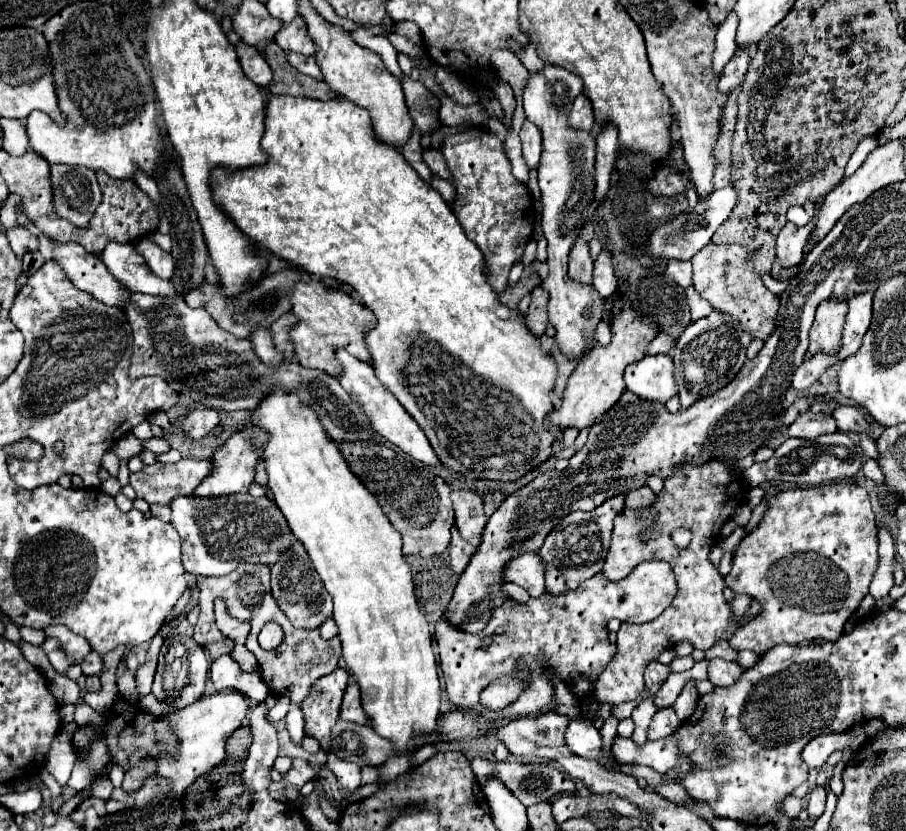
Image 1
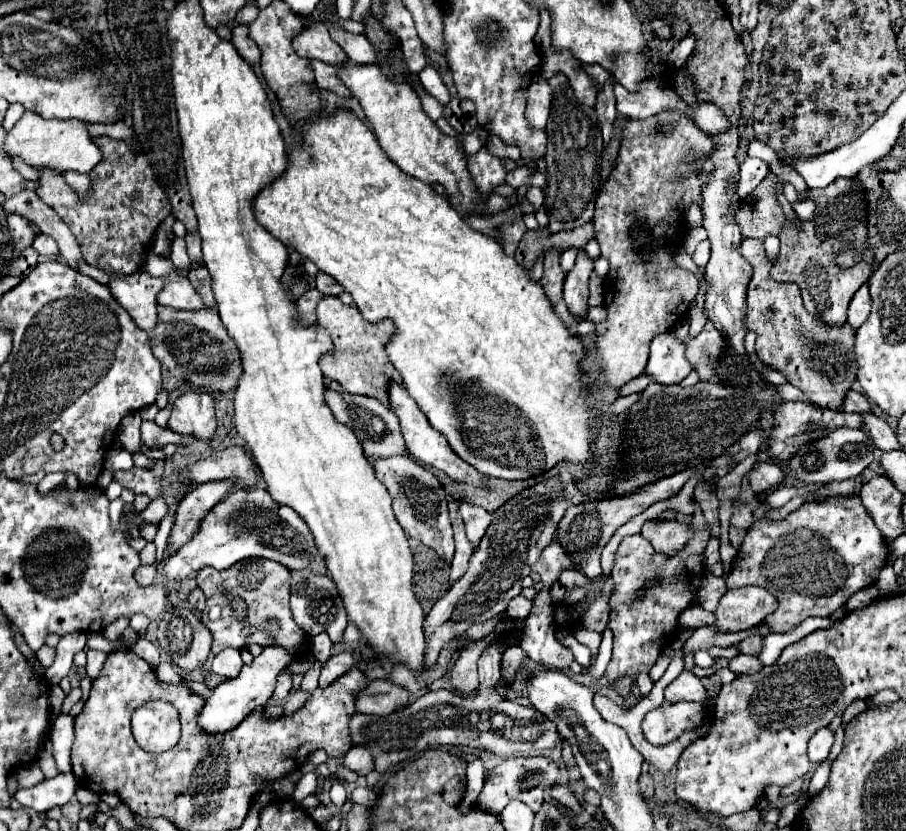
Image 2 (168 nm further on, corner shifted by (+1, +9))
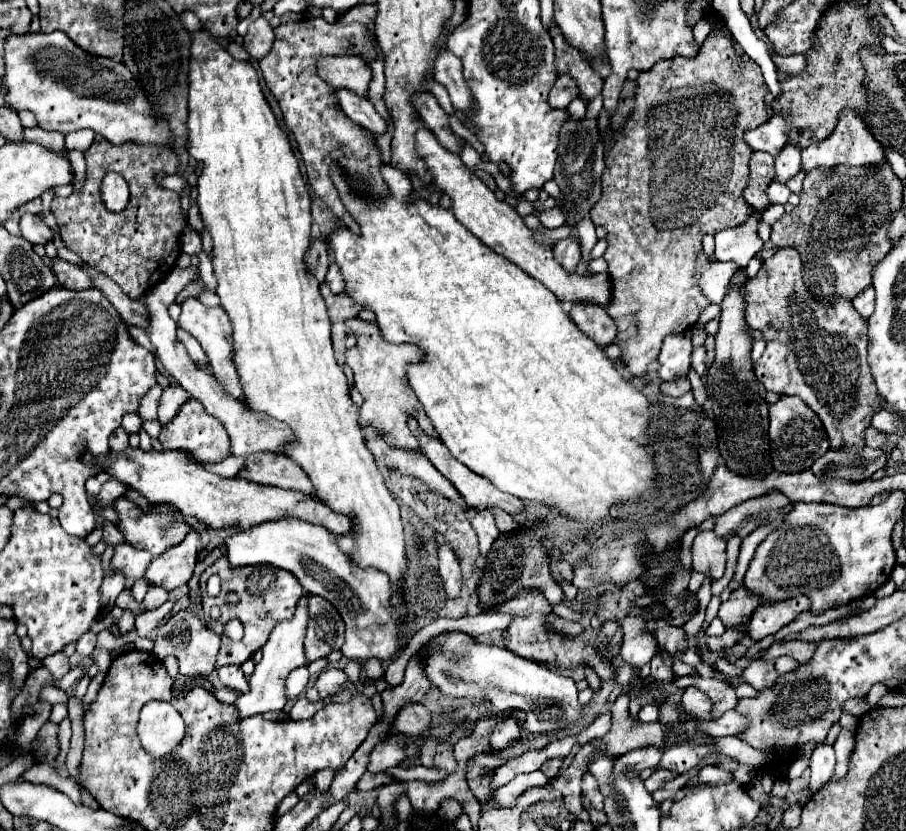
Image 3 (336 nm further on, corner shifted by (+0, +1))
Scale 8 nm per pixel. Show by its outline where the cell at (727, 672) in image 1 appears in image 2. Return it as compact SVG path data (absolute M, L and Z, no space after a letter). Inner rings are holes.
M738 655L730 661L730 669L736 673L736 675L754 675L762 669L762 661L758 657L752 657L752 655Z

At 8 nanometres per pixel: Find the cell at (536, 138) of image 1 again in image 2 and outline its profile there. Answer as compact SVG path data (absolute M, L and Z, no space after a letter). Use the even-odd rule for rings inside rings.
M540 75L534 79L528 91L528 107L526 107L526 119L534 127L546 127L546 119L550 113L550 103L552 103L554 89L548 85L548 81Z

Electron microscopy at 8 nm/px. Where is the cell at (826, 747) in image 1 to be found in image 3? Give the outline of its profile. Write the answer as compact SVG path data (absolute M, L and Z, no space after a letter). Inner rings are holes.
M821 743L811 755L811 793L815 795L833 775L835 769L835 751L833 745Z

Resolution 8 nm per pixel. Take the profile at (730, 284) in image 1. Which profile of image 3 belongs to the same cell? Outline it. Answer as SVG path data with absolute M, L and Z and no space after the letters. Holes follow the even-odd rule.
M783 247L773 257L763 259L759 273L747 281L745 301L747 325L763 331L767 343L765 353L755 363L755 375L765 389L779 395L801 397L823 421L831 447L863 447L863 431L869 427L875 409L879 411L883 403L875 393L875 383L867 365L867 321L863 321L845 299L831 307L817 305L803 285L801 257L793 247Z

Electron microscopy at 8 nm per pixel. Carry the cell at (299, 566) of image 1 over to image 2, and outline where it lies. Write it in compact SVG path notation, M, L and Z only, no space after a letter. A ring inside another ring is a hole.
M292 571L290 607L292 607L294 621L304 629L306 635L314 637L318 633L328 633L328 637L334 643L342 639L344 629L348 625L348 617L334 581L328 579L326 575L312 575L312 571Z

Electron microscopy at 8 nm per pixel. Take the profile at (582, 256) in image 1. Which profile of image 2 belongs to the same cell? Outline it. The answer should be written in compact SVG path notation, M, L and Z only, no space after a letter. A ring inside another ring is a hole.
M584 251L578 253L576 265L568 271L564 281L564 301L572 317L586 319L588 313L588 277L594 269L594 259L590 259Z

